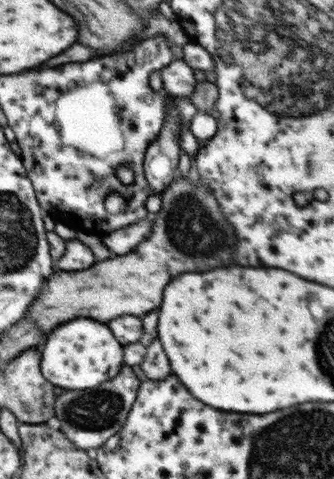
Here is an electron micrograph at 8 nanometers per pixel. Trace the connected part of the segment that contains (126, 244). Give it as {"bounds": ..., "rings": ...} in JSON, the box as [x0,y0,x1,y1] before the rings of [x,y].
{"bounds":[102,213,154,254],"rings":[[[149,213],[144,221],[132,224],[126,228],[116,230],[112,232],[110,236],[104,236],[102,238],[102,244],[108,248],[110,246],[110,252],[112,254],[126,254],[126,252],[132,252],[136,248],[138,242],[142,242],[150,230],[152,230],[154,213]]]}

